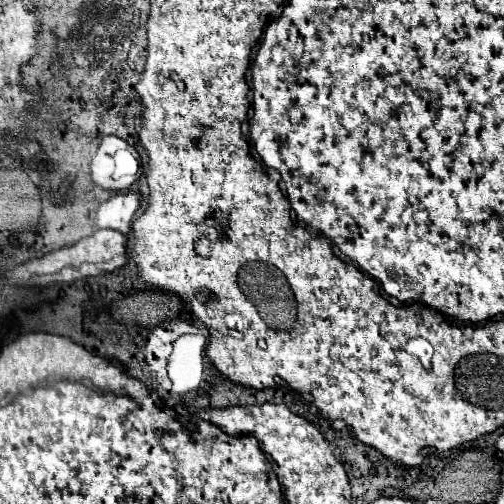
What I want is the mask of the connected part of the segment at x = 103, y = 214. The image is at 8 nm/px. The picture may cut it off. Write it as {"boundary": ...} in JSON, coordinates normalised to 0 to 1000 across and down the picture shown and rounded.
{"boundary":[[[238,383],[206,399],[206,407],[194,411],[187,431],[190,454],[226,454],[238,462],[254,462],[262,446],[262,431],[270,415],[278,411],[278,391],[266,383]]]}

